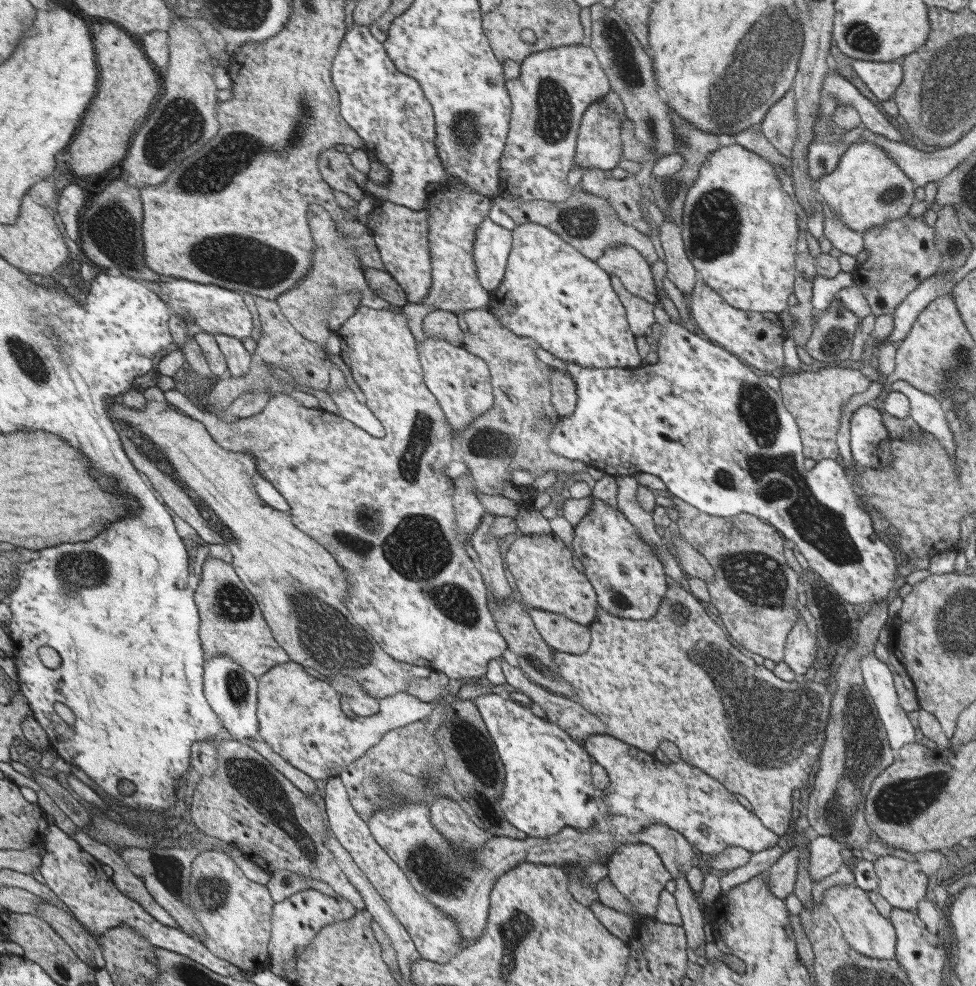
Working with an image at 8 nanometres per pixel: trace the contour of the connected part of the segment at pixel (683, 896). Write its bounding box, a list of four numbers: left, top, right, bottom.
[672,872,705,950]

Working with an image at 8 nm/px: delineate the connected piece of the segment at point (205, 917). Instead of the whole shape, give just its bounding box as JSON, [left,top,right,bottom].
[191,850,276,970]

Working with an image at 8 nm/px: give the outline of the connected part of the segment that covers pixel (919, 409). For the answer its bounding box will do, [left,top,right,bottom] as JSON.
[890,381,956,454]

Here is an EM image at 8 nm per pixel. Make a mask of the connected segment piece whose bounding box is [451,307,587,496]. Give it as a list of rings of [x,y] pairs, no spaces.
[[[485,307],[465,311],[463,320],[467,324],[467,333],[463,333],[463,348],[470,354],[481,358],[491,370],[490,383],[494,396],[492,408],[472,420],[468,428],[462,432],[454,432],[451,428],[454,456],[459,458],[470,471],[475,489],[483,494],[502,496],[503,484],[505,482],[511,484],[511,470],[513,469],[527,470],[536,477],[542,476],[547,470],[566,474],[567,477],[575,472],[586,471],[585,463],[557,455],[551,450],[550,444],[547,444],[549,433],[559,416],[550,403],[552,368],[543,364],[543,360],[539,360],[539,352],[535,352],[538,344],[533,339],[512,333]]]

